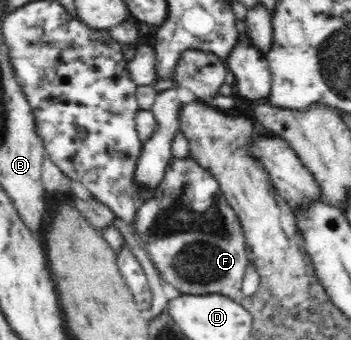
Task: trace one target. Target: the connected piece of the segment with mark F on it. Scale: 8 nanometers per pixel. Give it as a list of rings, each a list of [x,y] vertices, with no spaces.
[[[192,157],[170,158],[165,177],[153,191],[152,199],[138,207],[133,226],[134,233],[138,235],[139,245],[150,255],[160,276],[181,294],[220,294],[241,301],[241,287],[248,267],[249,249],[242,225],[236,211],[222,194],[218,181]]]

